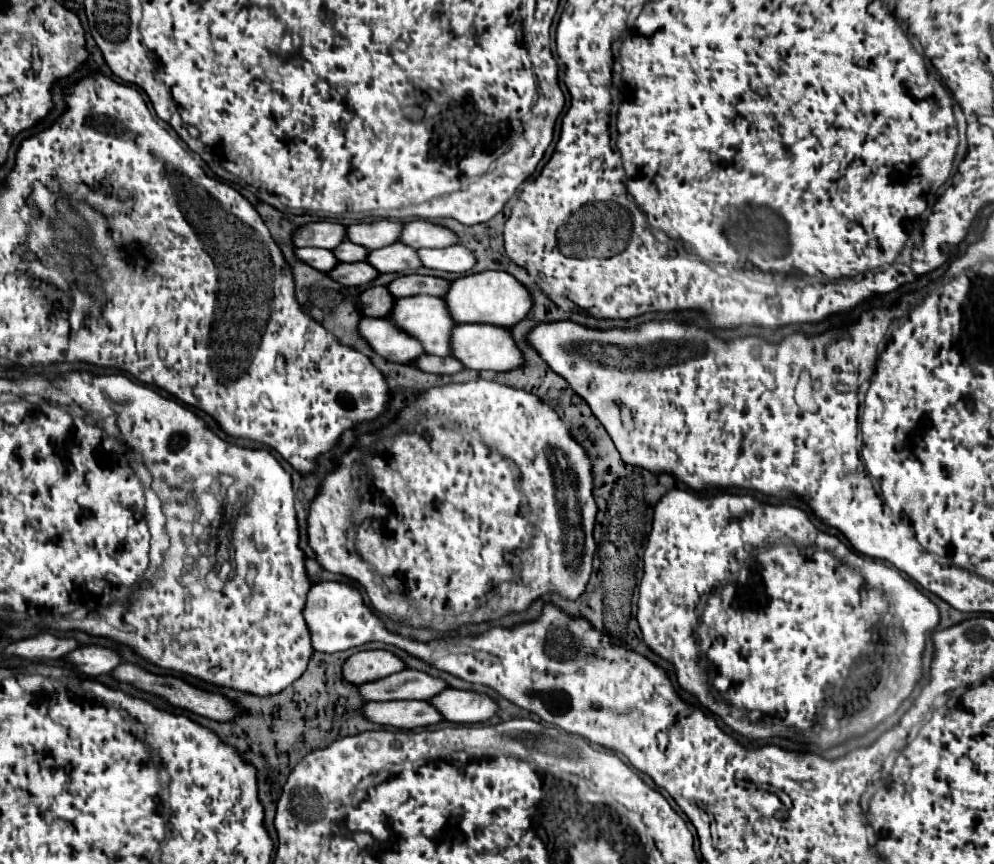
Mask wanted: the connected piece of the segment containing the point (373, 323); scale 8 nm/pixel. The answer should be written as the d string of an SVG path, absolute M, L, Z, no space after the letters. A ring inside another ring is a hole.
M366 317L360 321L358 329L378 355L394 363L412 365L424 353L422 343L412 335L406 335L396 323L390 323L388 317Z

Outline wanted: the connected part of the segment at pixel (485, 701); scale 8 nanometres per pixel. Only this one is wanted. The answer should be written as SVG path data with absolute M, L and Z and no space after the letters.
M446 689L430 699L430 703L452 723L482 723L498 713L498 703L478 691Z

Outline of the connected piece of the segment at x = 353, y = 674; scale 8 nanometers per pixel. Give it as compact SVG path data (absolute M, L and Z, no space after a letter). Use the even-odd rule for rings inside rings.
M360 651L354 653L342 667L344 679L350 683L370 683L406 669L406 663L390 651Z

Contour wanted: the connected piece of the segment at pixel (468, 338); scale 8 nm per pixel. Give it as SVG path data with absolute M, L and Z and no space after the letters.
M462 323L456 325L452 331L452 355L464 363L466 369L482 371L512 371L524 365L524 355L518 349L512 331L506 327L494 327L486 323Z

